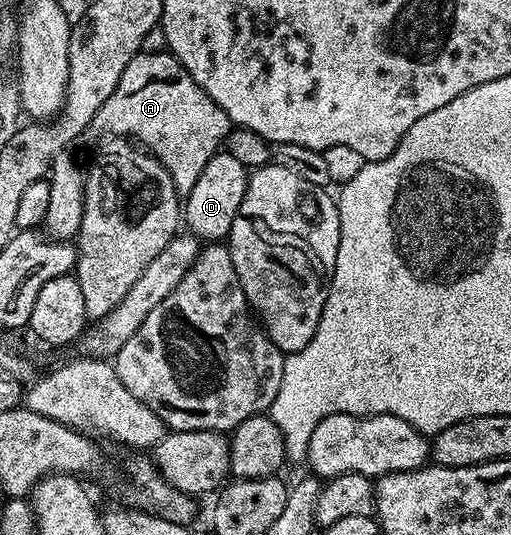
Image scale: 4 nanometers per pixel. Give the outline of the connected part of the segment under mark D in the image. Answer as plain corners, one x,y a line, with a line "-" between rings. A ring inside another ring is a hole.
226,149
219,150
217,155
204,165
204,173
200,173
200,181
184,195
184,223
189,234
198,236
202,241
222,241
229,236
232,221
236,221
236,213
240,209
240,201
244,201
248,168
241,164

